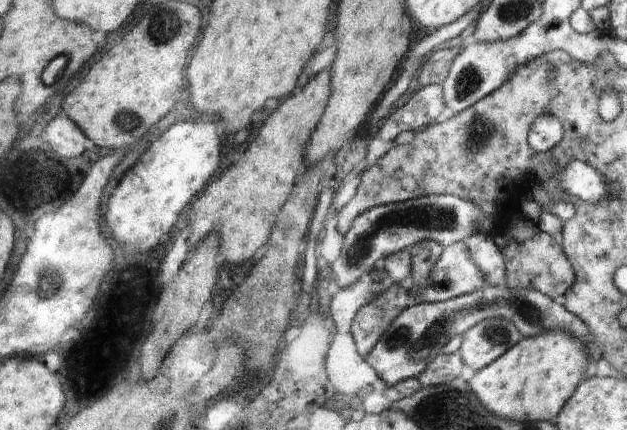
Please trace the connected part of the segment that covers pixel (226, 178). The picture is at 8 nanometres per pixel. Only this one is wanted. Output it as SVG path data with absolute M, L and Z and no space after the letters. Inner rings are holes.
M329 69L313 77L301 93L285 99L275 113L267 117L255 141L243 153L243 161L237 161L225 171L207 191L195 199L189 207L189 247L195 247L211 231L219 231L223 239L223 253L231 263L243 263L255 255L255 251L267 243L273 223L289 199L297 171L303 167L303 147L310 141L315 125L319 123L327 99L329 99Z

